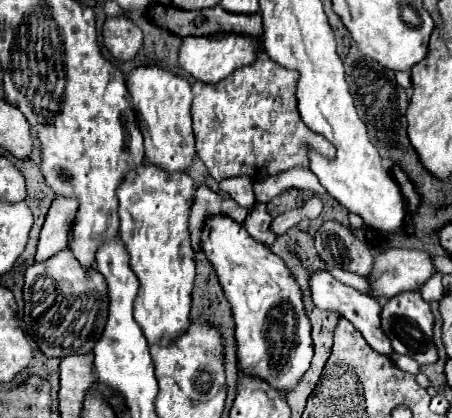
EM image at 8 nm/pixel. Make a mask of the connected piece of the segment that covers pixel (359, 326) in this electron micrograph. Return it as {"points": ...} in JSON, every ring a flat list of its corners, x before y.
{"points":[[316,272,310,278,310,286,312,286,312,300,320,310,328,310,328,312,336,312,340,316,344,316,348,322,354,324,356,330,360,330,362,338,368,342,368,346,374,348,374,352,382,354,382,356,392,356,392,346,388,336,384,336,382,328,380,328,380,310,382,306,368,294,362,294,342,282,338,282,332,274,328,272]]}

